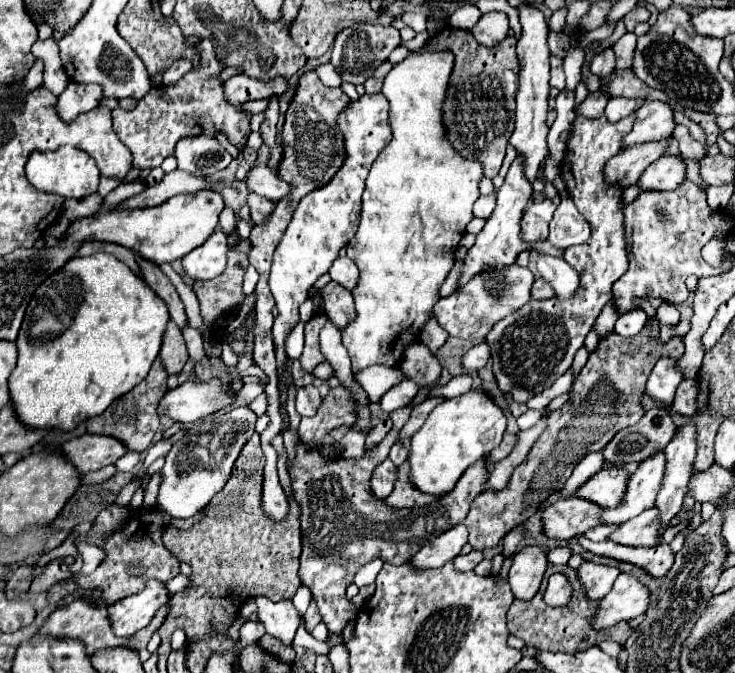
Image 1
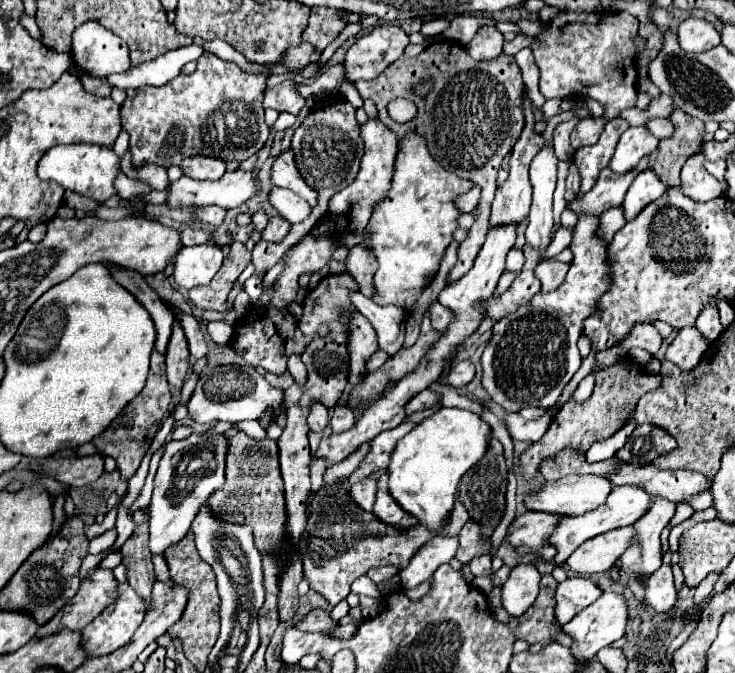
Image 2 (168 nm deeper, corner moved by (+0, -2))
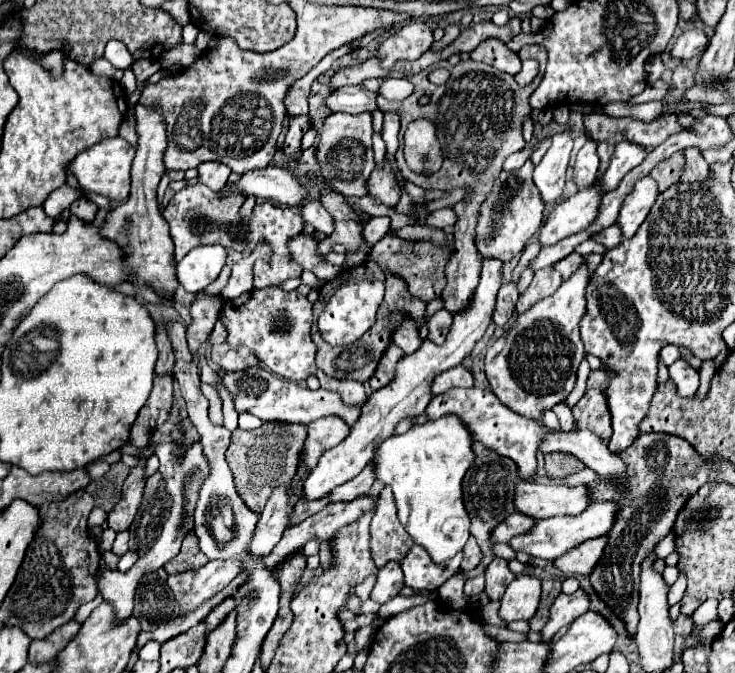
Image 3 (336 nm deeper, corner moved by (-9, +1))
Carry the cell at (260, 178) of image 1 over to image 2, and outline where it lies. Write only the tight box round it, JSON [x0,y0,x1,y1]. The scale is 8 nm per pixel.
[270,187,310,223]

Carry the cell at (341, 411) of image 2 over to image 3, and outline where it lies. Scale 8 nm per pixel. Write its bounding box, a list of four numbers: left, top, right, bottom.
[219,286,367,404]

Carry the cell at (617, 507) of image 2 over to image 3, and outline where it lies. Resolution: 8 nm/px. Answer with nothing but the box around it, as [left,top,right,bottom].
[509,502,617,560]

